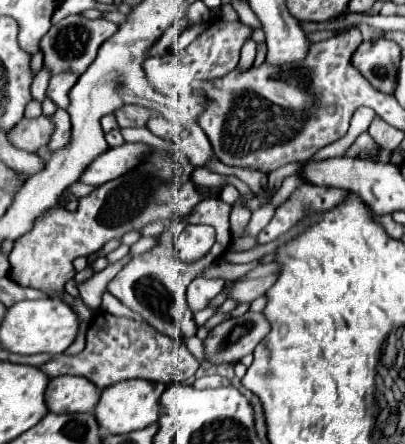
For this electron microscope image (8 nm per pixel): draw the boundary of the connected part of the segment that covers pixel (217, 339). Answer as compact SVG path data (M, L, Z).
M247 312L215 326L207 336L205 352L213 364L231 364L253 352L269 334L271 324L263 312Z

